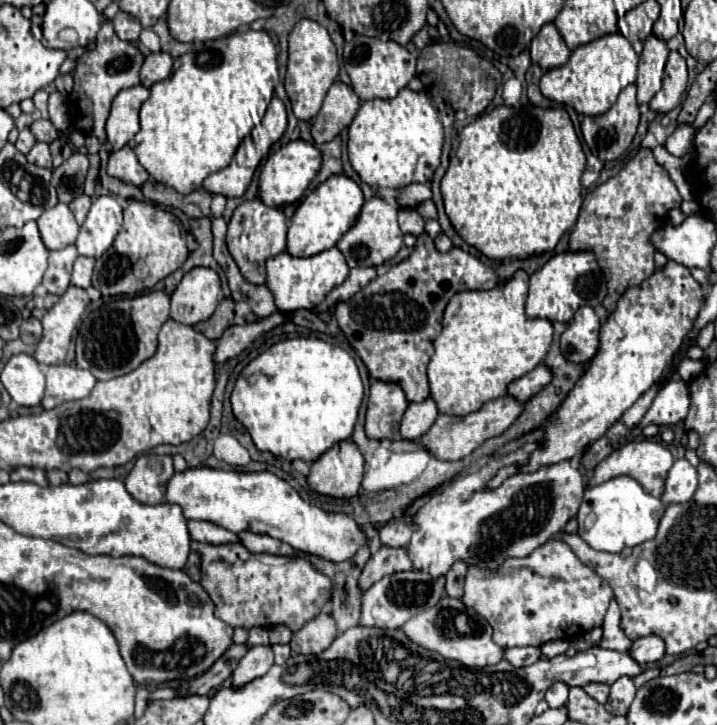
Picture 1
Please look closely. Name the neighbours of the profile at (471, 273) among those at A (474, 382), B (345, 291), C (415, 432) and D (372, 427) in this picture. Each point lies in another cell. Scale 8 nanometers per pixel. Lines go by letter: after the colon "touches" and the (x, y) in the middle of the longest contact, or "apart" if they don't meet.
A: touches (441, 329)
B: touches (355, 292)
C: touches (419, 401)
D: touches (397, 385)

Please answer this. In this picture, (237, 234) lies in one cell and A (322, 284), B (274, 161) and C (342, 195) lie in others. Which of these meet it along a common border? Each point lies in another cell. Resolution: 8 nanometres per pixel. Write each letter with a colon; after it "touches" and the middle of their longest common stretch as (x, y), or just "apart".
A: touches (265, 264)
B: touches (266, 204)
C: touches (286, 236)

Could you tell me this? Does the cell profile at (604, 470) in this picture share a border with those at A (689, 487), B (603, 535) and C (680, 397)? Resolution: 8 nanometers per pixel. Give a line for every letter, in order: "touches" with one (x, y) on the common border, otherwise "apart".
A: touches (666, 476)
B: touches (632, 478)
C: touches (630, 440)

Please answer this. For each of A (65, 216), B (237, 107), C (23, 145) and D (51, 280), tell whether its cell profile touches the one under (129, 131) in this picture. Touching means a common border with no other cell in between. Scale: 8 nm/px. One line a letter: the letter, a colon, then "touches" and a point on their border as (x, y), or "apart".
A: apart
B: touches (139, 117)
C: apart
D: apart

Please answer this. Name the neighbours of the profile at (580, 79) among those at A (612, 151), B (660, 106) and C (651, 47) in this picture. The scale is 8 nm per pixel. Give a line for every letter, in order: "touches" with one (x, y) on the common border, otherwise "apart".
A: touches (612, 105)
B: apart
C: touches (637, 69)

